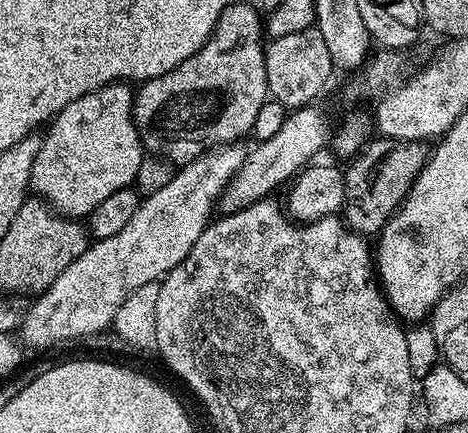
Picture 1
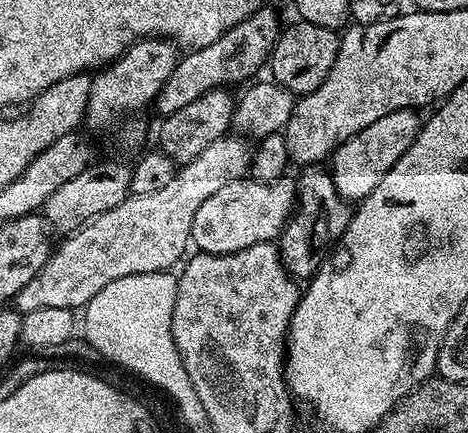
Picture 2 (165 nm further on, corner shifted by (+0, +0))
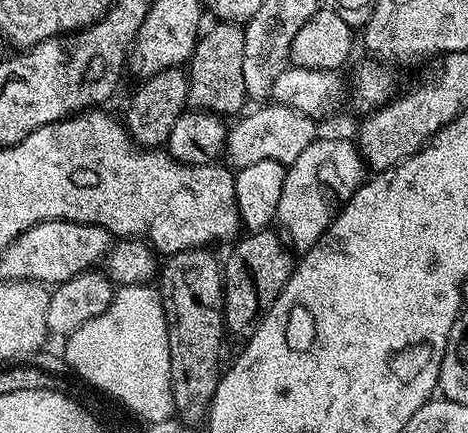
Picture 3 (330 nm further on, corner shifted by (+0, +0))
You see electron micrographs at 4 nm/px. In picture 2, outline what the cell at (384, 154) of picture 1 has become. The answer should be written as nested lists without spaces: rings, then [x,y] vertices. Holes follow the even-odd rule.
[[[309,164],[299,169],[300,180],[296,184],[298,207],[278,237],[280,263],[293,278],[310,278],[318,271],[322,253],[339,242],[353,214],[349,201],[337,194],[331,175],[322,169],[320,164]]]

